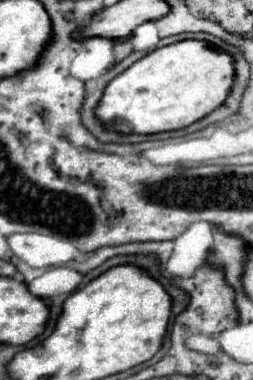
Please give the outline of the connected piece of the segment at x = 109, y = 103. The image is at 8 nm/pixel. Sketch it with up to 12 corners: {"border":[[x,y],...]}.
{"border":[[205,40],[157,48],[95,110],[137,134],[187,128],[231,94],[235,58]]}

